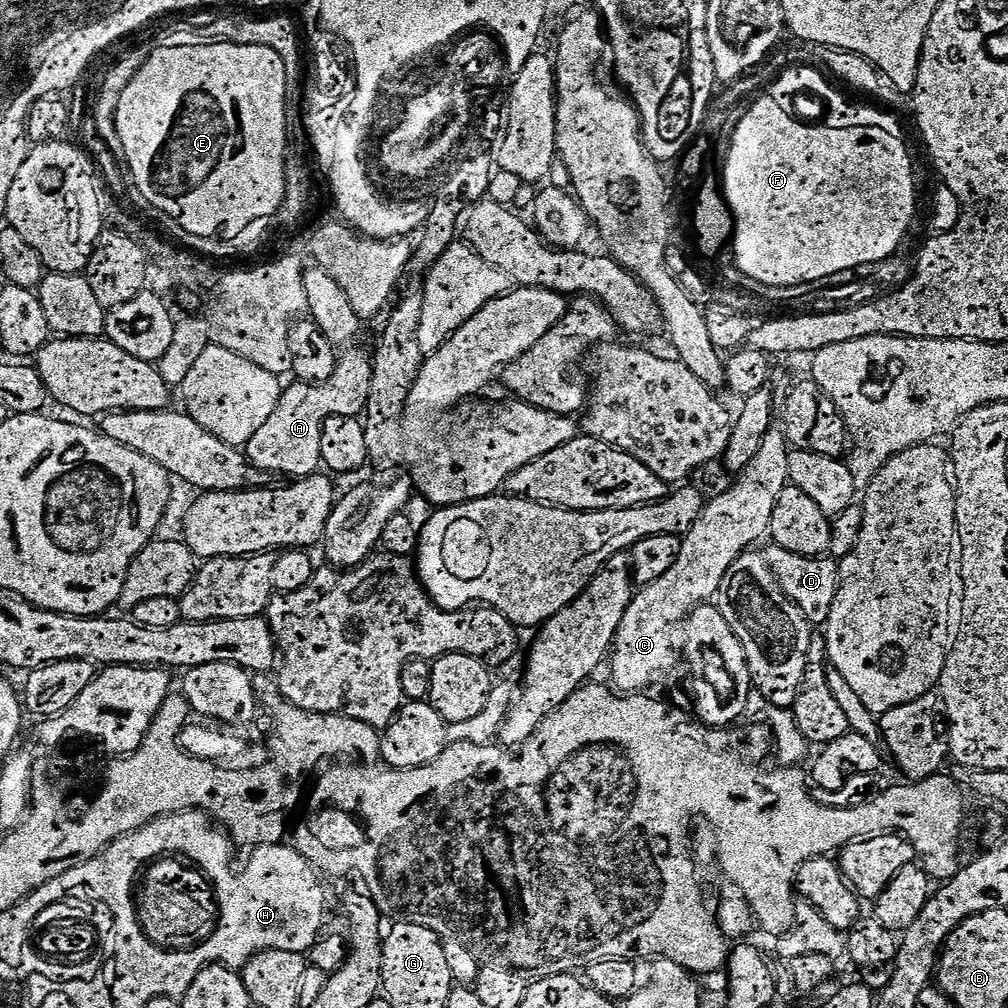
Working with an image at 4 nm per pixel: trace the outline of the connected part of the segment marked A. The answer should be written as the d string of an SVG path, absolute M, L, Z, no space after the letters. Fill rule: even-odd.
M353 347L339 357L334 374L321 384L292 382L280 393L280 401L260 429L249 438L246 451L256 468L264 472L277 472L288 478L311 476L321 467L322 430L331 416L359 417L370 398L371 380L374 378L373 353Z

